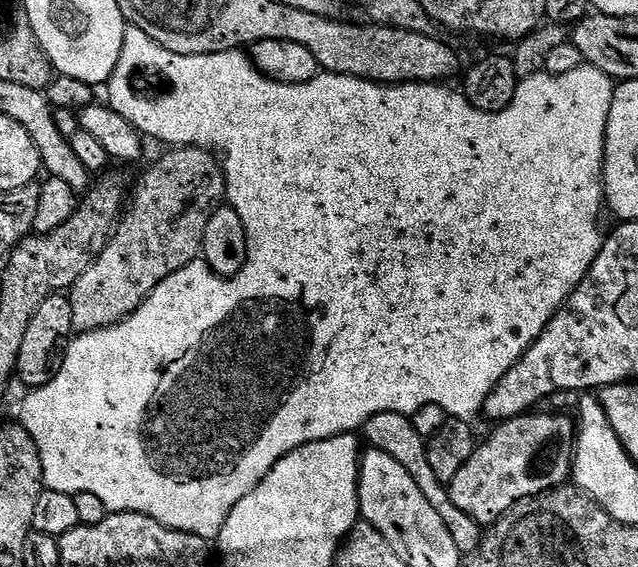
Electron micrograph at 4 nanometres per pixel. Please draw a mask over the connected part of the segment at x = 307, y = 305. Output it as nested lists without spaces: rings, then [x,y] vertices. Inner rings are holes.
[[[128,27],[128,28],[125,28],[125,30],[124,30],[124,46],[123,46],[123,47],[122,47],[122,55],[121,55],[121,56],[120,56],[120,58],[119,58],[119,59],[118,59],[118,67],[117,67],[117,68],[116,68],[116,70],[115,70],[115,71],[114,71],[114,75],[113,75],[113,76],[112,76],[112,77],[111,77],[111,78],[110,78],[110,80],[108,80],[108,81],[107,81],[107,82],[106,82],[106,90],[107,90],[107,89],[108,89],[108,97],[106,97],[106,101],[107,101],[107,104],[109,104],[109,105],[111,105],[111,106],[112,106],[112,109],[113,109],[113,110],[114,110],[114,111],[118,111],[118,115],[122,115],[122,119],[126,119],[126,120],[127,120],[127,121],[128,121],[128,122],[129,122],[129,123],[131,123],[131,125],[133,125],[133,127],[135,127],[135,128],[136,128],[136,130],[137,130],[137,132],[138,132],[138,133],[139,133],[139,134],[141,134],[141,135],[143,135],[143,136],[153,136],[153,137],[155,137],[155,139],[160,139],[160,140],[161,140],[161,141],[162,141],[162,143],[163,143],[163,144],[164,144],[164,145],[166,145],[166,146],[167,146],[167,147],[177,147],[177,146],[196,146],[196,147],[197,147],[197,148],[199,148],[199,149],[205,149],[205,150],[212,150],[212,151],[215,151],[215,152],[216,152],[216,153],[217,153],[217,154],[218,154],[218,157],[219,157],[219,160],[220,160],[220,161],[221,161],[221,162],[222,162],[222,172],[223,172],[223,176],[224,176],[224,181],[225,181],[225,191],[226,191],[226,201],[227,201],[227,204],[229,204],[229,205],[231,205],[231,206],[232,206],[232,209],[233,209],[233,210],[234,210],[234,211],[236,211],[236,212],[237,212],[237,213],[238,213],[238,219],[242,219],[242,227],[244,227],[244,228],[245,228],[245,229],[246,229],[246,243],[247,243],[247,244],[248,244],[248,250],[247,250],[247,251],[246,251],[246,263],[245,263],[245,264],[244,264],[244,266],[243,266],[243,267],[242,267],[242,271],[238,271],[238,275],[234,275],[234,276],[233,276],[233,277],[229,277],[229,278],[226,278],[226,277],[219,277],[219,275],[217,275],[217,274],[216,274],[216,272],[215,272],[215,271],[213,271],[213,270],[212,270],[212,269],[211,269],[211,268],[210,268],[210,266],[208,266],[208,265],[207,265],[207,263],[206,263],[206,262],[204,262],[204,261],[203,261],[203,259],[197,259],[197,260],[195,260],[195,261],[192,261],[192,262],[191,262],[191,263],[189,263],[189,265],[188,265],[188,266],[184,266],[184,267],[182,267],[182,269],[181,269],[181,270],[178,270],[178,271],[174,271],[174,273],[173,273],[173,274],[172,274],[172,275],[170,275],[170,276],[169,276],[169,277],[168,277],[168,278],[166,278],[166,279],[165,279],[165,281],[162,281],[162,282],[160,282],[160,283],[158,283],[158,285],[157,285],[157,286],[156,286],[156,287],[154,287],[154,289],[153,289],[153,291],[152,291],[152,293],[151,293],[151,294],[149,294],[149,296],[148,296],[148,297],[147,297],[147,298],[146,298],[146,300],[145,300],[145,301],[144,301],[144,302],[143,302],[143,303],[141,303],[141,305],[140,305],[140,306],[139,306],[139,307],[138,307],[138,309],[137,309],[137,310],[136,310],[136,311],[134,311],[134,312],[133,312],[133,313],[132,313],[132,314],[131,314],[131,315],[129,315],[129,316],[128,316],[128,317],[127,317],[127,318],[125,318],[125,320],[124,320],[124,321],[120,321],[120,322],[118,322],[118,323],[117,323],[117,324],[116,324],[116,325],[112,325],[112,326],[106,326],[106,328],[104,328],[104,329],[100,329],[100,330],[90,330],[90,331],[88,331],[88,332],[81,332],[81,333],[80,333],[80,334],[79,334],[79,335],[76,335],[76,336],[73,336],[73,338],[72,338],[72,340],[71,340],[71,341],[69,341],[69,342],[68,342],[68,350],[66,350],[66,352],[64,352],[64,362],[63,362],[63,363],[62,363],[62,367],[61,367],[61,368],[60,368],[60,370],[58,370],[58,372],[56,372],[56,374],[55,374],[55,375],[54,375],[54,379],[50,379],[50,383],[46,383],[46,384],[45,384],[45,385],[44,385],[44,386],[42,386],[42,388],[41,388],[41,389],[34,389],[34,390],[31,390],[31,392],[29,392],[29,393],[28,393],[28,394],[27,394],[27,395],[28,395],[28,396],[29,396],[29,397],[28,397],[28,398],[26,398],[26,399],[25,399],[25,401],[24,401],[24,402],[22,402],[22,403],[21,403],[21,405],[20,405],[20,417],[18,417],[18,424],[20,424],[20,425],[21,425],[21,427],[22,427],[22,428],[23,428],[23,429],[24,429],[24,430],[26,430],[26,432],[28,432],[28,434],[29,434],[29,435],[30,435],[30,439],[34,439],[34,443],[35,443],[35,444],[36,444],[36,446],[37,446],[37,447],[38,447],[38,455],[39,455],[39,456],[40,456],[40,458],[41,458],[41,459],[42,459],[42,475],[43,475],[43,476],[44,476],[44,487],[45,487],[45,489],[49,489],[49,490],[50,490],[50,491],[62,491],[62,492],[63,492],[63,493],[70,493],[70,494],[73,494],[73,495],[75,495],[75,494],[77,494],[77,493],[89,493],[89,494],[90,494],[90,495],[98,495],[98,499],[102,499],[102,503],[103,503],[103,504],[104,504],[104,505],[105,505],[105,507],[107,507],[107,508],[108,508],[108,509],[109,509],[109,511],[111,511],[111,512],[114,512],[114,513],[141,513],[141,514],[142,514],[142,515],[146,515],[146,516],[147,516],[147,517],[149,517],[149,518],[150,518],[150,519],[158,519],[158,523],[162,523],[162,524],[163,524],[163,525],[165,525],[165,526],[166,526],[166,527],[170,527],[170,528],[171,528],[171,529],[177,529],[177,530],[178,530],[178,531],[186,531],[186,532],[187,532],[187,533],[189,533],[189,534],[190,534],[190,535],[198,535],[198,536],[199,536],[199,537],[207,537],[207,538],[209,538],[209,539],[216,539],[216,538],[219,538],[219,535],[220,535],[220,532],[221,532],[221,531],[222,531],[222,527],[223,527],[223,526],[224,526],[224,524],[225,524],[225,523],[226,523],[226,519],[227,519],[227,518],[228,518],[228,516],[229,516],[229,515],[230,515],[230,511],[234,511],[234,507],[238,507],[238,503],[239,503],[239,502],[240,502],[240,501],[241,501],[241,500],[242,500],[242,499],[246,499],[246,495],[250,495],[250,491],[254,491],[254,487],[258,487],[258,483],[262,483],[262,479],[266,479],[266,475],[267,475],[267,474],[268,474],[268,472],[270,472],[270,470],[271,470],[271,469],[272,469],[272,468],[274,468],[274,466],[276,466],[276,465],[277,465],[277,464],[278,464],[278,462],[279,462],[279,461],[280,461],[280,460],[281,460],[281,459],[282,459],[282,458],[283,458],[283,457],[284,457],[284,456],[286,456],[286,454],[287,454],[287,453],[289,453],[289,452],[290,452],[290,451],[294,451],[294,450],[295,450],[295,449],[297,449],[297,448],[298,448],[298,447],[302,447],[302,446],[303,446],[303,445],[305,445],[305,444],[306,444],[306,443],[314,443],[314,442],[315,442],[315,441],[321,441],[321,440],[322,440],[322,439],[330,439],[330,438],[331,438],[331,437],[341,437],[341,436],[342,436],[342,434],[344,434],[344,433],[356,433],[356,432],[357,432],[357,431],[360,431],[360,430],[363,430],[363,428],[364,428],[364,425],[365,425],[365,424],[366,424],[366,423],[367,423],[367,422],[368,422],[368,421],[369,421],[369,419],[371,419],[371,418],[372,418],[372,417],[373,417],[373,416],[374,416],[374,415],[378,415],[378,414],[379,414],[379,413],[407,413],[407,414],[409,414],[409,415],[411,415],[411,414],[414,414],[414,413],[416,413],[416,412],[417,412],[417,411],[418,411],[418,407],[426,407],[426,406],[427,406],[427,405],[437,405],[437,406],[438,406],[438,407],[442,407],[442,411],[443,411],[443,412],[444,412],[444,413],[446,413],[446,414],[448,414],[448,416],[449,416],[449,418],[452,418],[452,419],[455,419],[455,420],[457,420],[457,421],[467,421],[467,422],[471,422],[471,421],[472,421],[472,420],[473,420],[473,418],[472,418],[472,417],[476,417],[476,416],[477,416],[477,417],[478,417],[478,418],[479,418],[479,417],[480,417],[480,416],[481,416],[481,414],[483,414],[483,412],[484,412],[484,404],[485,404],[485,403],[486,403],[486,399],[487,399],[487,398],[488,398],[488,397],[489,397],[489,396],[490,396],[490,394],[492,394],[492,389],[493,389],[493,387],[495,387],[495,386],[496,386],[496,385],[497,385],[497,383],[498,383],[498,382],[500,382],[500,380],[501,380],[501,379],[502,379],[502,375],[506,375],[506,371],[510,371],[510,367],[511,367],[511,366],[512,366],[512,365],[516,365],[516,364],[517,364],[517,363],[518,363],[518,359],[519,359],[519,358],[520,358],[520,356],[521,356],[521,355],[523,355],[523,353],[525,353],[525,351],[527,351],[527,349],[529,349],[529,348],[530,348],[530,347],[531,347],[531,345],[533,345],[533,344],[534,344],[534,342],[535,342],[535,341],[536,341],[536,340],[537,340],[537,339],[538,339],[538,335],[542,335],[542,331],[543,331],[543,330],[544,330],[544,329],[545,329],[545,328],[546,328],[546,326],[547,326],[547,325],[548,325],[548,324],[549,324],[549,323],[550,323],[550,319],[554,319],[554,315],[555,315],[555,314],[556,314],[556,312],[558,312],[558,310],[560,310],[560,308],[561,308],[561,307],[563,307],[563,306],[564,306],[564,304],[566,304],[566,302],[568,302],[568,296],[569,296],[569,295],[571,295],[571,294],[572,294],[572,293],[573,293],[573,291],[574,291],[574,290],[575,290],[575,289],[576,289],[576,288],[577,288],[577,287],[579,287],[579,285],[580,285],[580,284],[581,284],[581,283],[582,283],[582,279],[583,279],[583,278],[584,278],[584,276],[585,276],[585,275],[587,275],[587,273],[588,273],[588,272],[589,272],[589,271],[590,271],[590,267],[591,267],[591,266],[592,266],[592,264],[593,264],[593,263],[594,263],[594,259],[595,259],[595,258],[596,258],[596,256],[597,256],[597,255],[599,255],[599,253],[600,253],[600,249],[601,249],[601,248],[602,248],[602,247],[603,247],[603,245],[604,245],[604,243],[605,243],[605,240],[606,240],[606,237],[605,237],[605,234],[604,234],[604,233],[603,233],[603,232],[602,232],[602,233],[601,233],[601,234],[600,234],[600,208],[601,208],[601,209],[602,209],[602,210],[603,210],[603,209],[604,209],[604,208],[605,208],[605,205],[606,205],[606,202],[605,202],[605,199],[604,199],[604,182],[603,182],[603,180],[602,180],[602,178],[603,178],[603,175],[604,175],[604,136],[605,136],[605,135],[606,135],[606,123],[607,123],[607,122],[608,122],[608,116],[609,116],[609,115],[610,115],[610,107],[611,107],[611,106],[612,106],[612,94],[613,94],[613,92],[614,92],[614,81],[613,81],[613,78],[610,78],[610,77],[607,77],[607,75],[605,75],[605,74],[604,74],[604,73],[603,73],[603,72],[602,72],[602,71],[598,71],[598,70],[597,70],[597,69],[595,69],[595,67],[594,67],[594,66],[593,66],[593,65],[586,65],[586,64],[582,64],[582,65],[580,65],[580,66],[579,66],[579,67],[577,67],[577,68],[576,68],[576,69],[575,69],[575,70],[574,70],[574,71],[566,71],[566,75],[554,75],[554,76],[553,76],[553,77],[552,77],[552,76],[550,76],[550,75],[549,75],[549,73],[545,73],[545,72],[543,72],[543,71],[541,71],[541,72],[538,72],[538,73],[535,73],[535,74],[534,74],[534,75],[533,75],[533,76],[532,76],[532,77],[526,77],[526,78],[523,78],[523,80],[521,80],[521,81],[520,81],[520,82],[519,82],[519,84],[517,84],[517,86],[516,86],[516,94],[515,94],[515,95],[514,95],[514,99],[513,99],[513,100],[512,100],[512,102],[511,102],[511,103],[510,103],[510,107],[506,107],[506,108],[505,108],[505,109],[503,109],[503,110],[502,110],[502,111],[498,111],[498,112],[497,112],[497,113],[483,113],[483,112],[482,112],[482,111],[478,111],[478,110],[477,110],[477,109],[476,109],[476,108],[474,108],[474,106],[472,106],[472,104],[470,104],[470,102],[469,102],[469,101],[467,101],[467,100],[466,100],[466,99],[465,99],[465,98],[464,98],[464,94],[463,94],[463,92],[460,92],[460,91],[457,91],[457,90],[456,90],[456,93],[455,93],[455,91],[454,91],[454,90],[452,90],[452,89],[447,89],[447,88],[448,88],[448,87],[449,87],[449,86],[448,86],[448,85],[447,85],[447,84],[444,84],[444,83],[421,83],[421,84],[418,84],[418,85],[376,85],[376,84],[374,84],[374,83],[373,83],[373,82],[372,82],[372,81],[363,81],[363,80],[362,80],[362,79],[358,79],[358,78],[357,78],[357,77],[337,77],[337,76],[336,76],[336,74],[334,74],[334,73],[325,73],[325,72],[321,72],[321,73],[320,73],[320,74],[319,74],[319,77],[318,77],[318,80],[316,80],[316,79],[315,79],[315,80],[312,80],[312,81],[311,81],[311,82],[310,82],[310,83],[306,83],[306,84],[305,84],[305,85],[282,85],[282,84],[280,84],[280,82],[279,82],[279,81],[270,81],[270,80],[268,80],[268,78],[267,78],[267,77],[265,77],[265,76],[264,76],[264,74],[263,74],[263,73],[260,73],[260,72],[259,72],[259,71],[258,71],[258,70],[257,70],[257,69],[256,69],[256,67],[255,67],[255,65],[253,65],[253,63],[252,63],[252,61],[251,61],[251,58],[250,58],[250,57],[249,57],[249,56],[248,56],[248,55],[247,55],[247,54],[246,54],[246,53],[245,53],[245,52],[242,52],[242,51],[233,51],[233,52],[230,52],[230,53],[211,53],[211,54],[210,54],[210,55],[178,55],[178,54],[177,54],[177,53],[175,53],[175,52],[174,52],[174,51],[166,51],[166,47],[162,47],[162,46],[161,46],[161,45],[159,45],[159,44],[158,44],[158,43],[154,43],[154,39],[150,39],[150,35],[146,35],[146,34],[145,34],[145,33],[143,33],[143,32],[142,32],[142,30],[141,30],[141,29],[134,29],[134,28],[131,28],[131,27]]]

